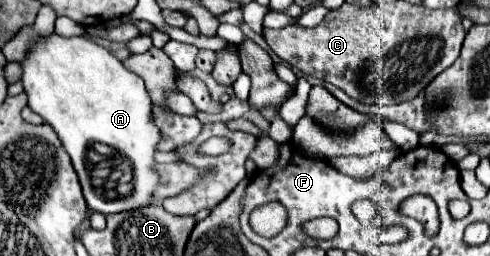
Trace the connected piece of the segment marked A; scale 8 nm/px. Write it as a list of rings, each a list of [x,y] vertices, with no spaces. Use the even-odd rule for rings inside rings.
[[[56,32],[36,38],[20,66],[28,106],[32,112],[40,114],[62,140],[62,146],[72,158],[74,170],[80,178],[87,206],[102,214],[114,214],[154,202],[152,192],[158,182],[158,174],[152,166],[156,164],[156,144],[162,136],[152,120],[152,100],[140,76],[126,70],[114,54],[88,36],[64,38]],[[96,142],[106,144],[128,158],[134,174],[132,192],[128,196],[110,200],[108,196],[96,193],[86,160],[88,150]]]

